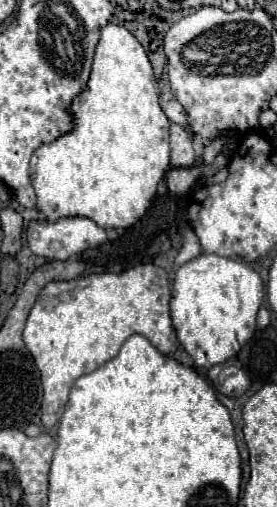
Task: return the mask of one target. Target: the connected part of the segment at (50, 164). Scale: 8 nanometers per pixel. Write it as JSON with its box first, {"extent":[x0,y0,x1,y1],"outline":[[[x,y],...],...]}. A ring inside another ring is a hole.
{"extent":[30,23,170,229],"outline":[[[108,23],[102,27],[90,79],[70,105],[72,129],[56,137],[52,143],[36,149],[30,159],[31,181],[38,199],[36,207],[46,219],[88,217],[98,227],[118,229],[132,227],[144,211],[148,211],[150,201],[156,195],[158,181],[170,167],[170,121],[158,103],[158,89],[154,81],[152,65],[138,39],[124,25]]]}

